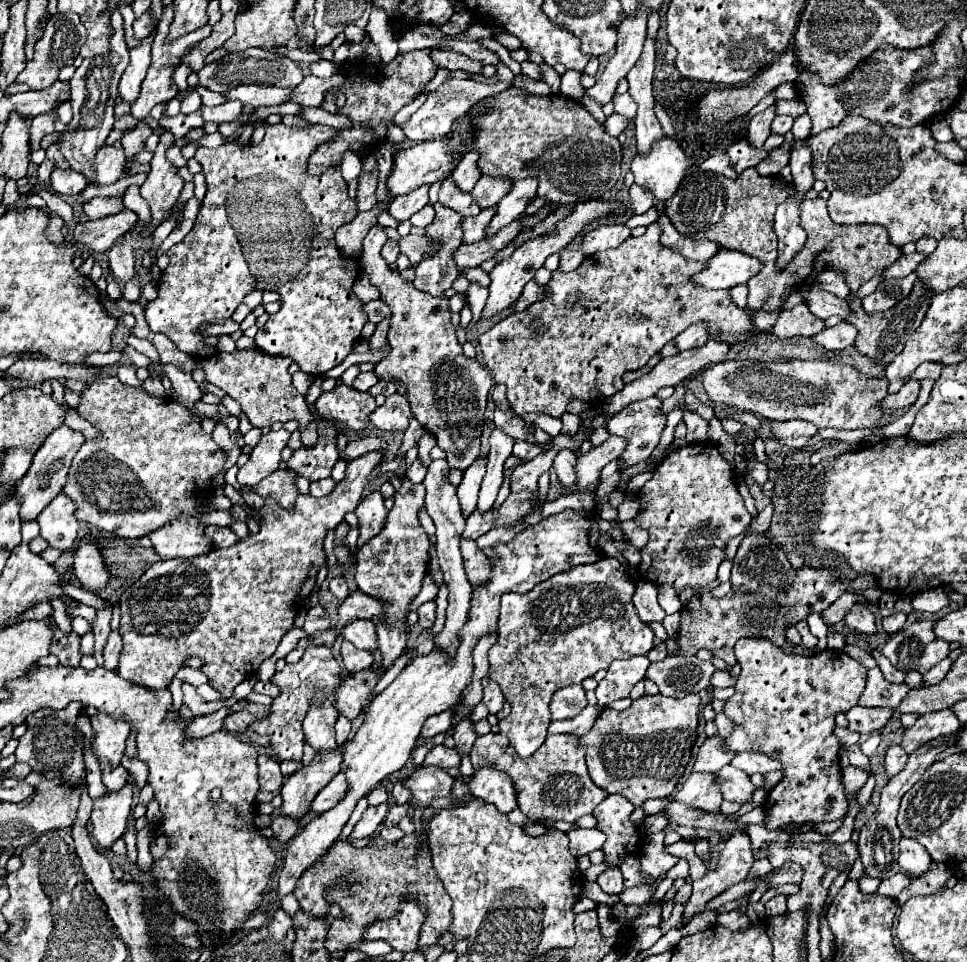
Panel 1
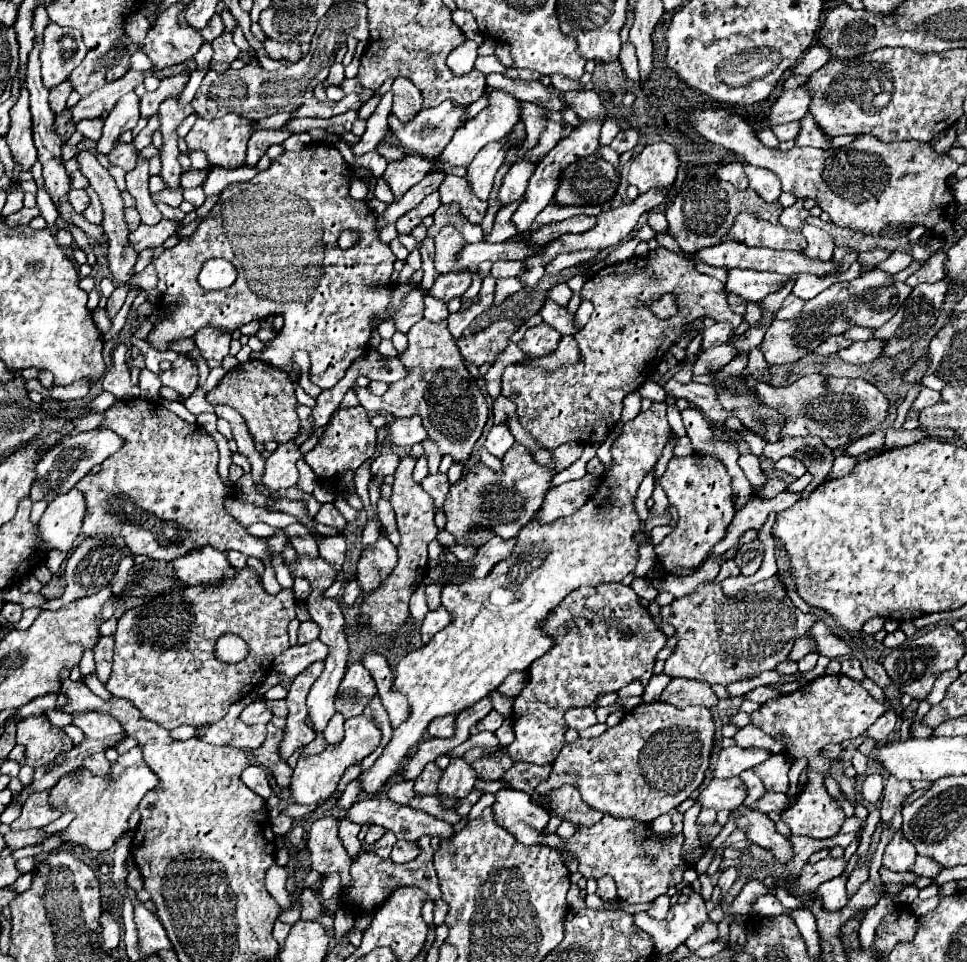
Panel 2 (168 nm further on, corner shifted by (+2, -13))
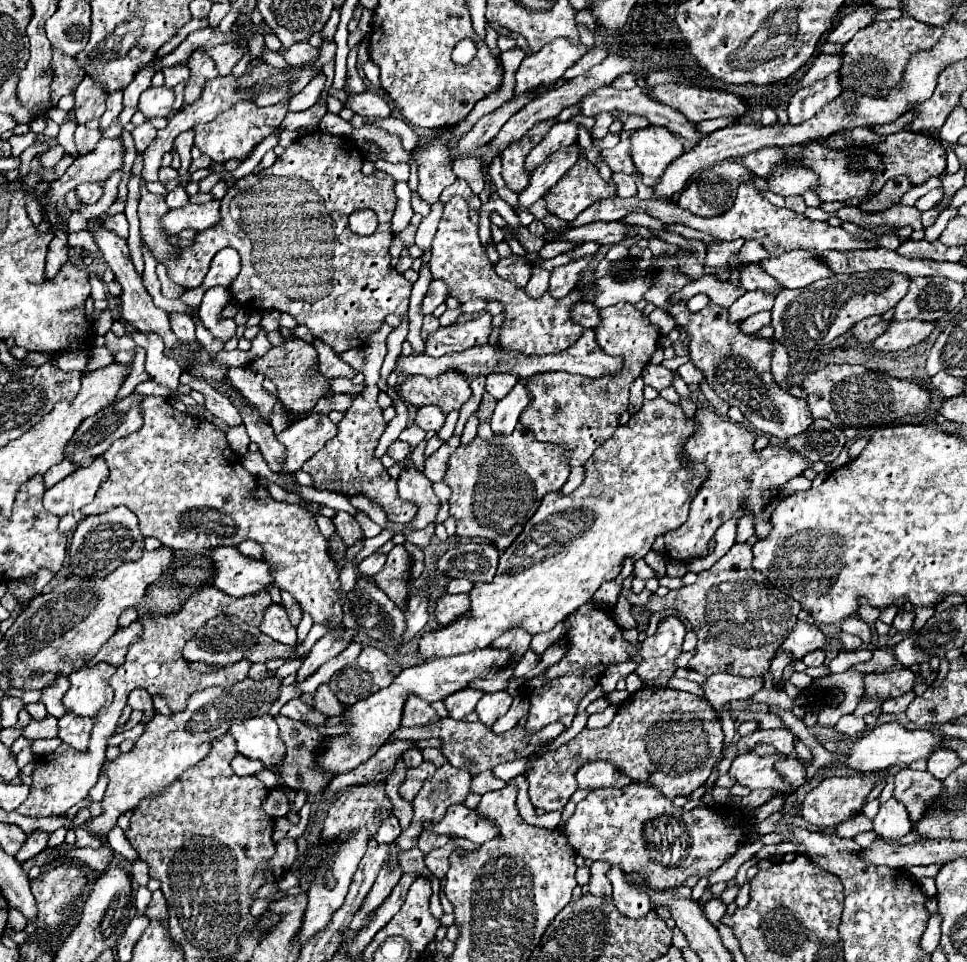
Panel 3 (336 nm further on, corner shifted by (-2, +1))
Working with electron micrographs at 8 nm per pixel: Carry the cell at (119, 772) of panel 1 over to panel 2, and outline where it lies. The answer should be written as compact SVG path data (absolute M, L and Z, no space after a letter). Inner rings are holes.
M92 754L92 756L84 758L82 766L88 768L96 776L108 776L108 772L110 772L110 762L106 760L104 754Z

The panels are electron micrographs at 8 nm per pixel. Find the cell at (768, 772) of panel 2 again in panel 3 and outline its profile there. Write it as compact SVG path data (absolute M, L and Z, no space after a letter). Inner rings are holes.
M782 756L776 764L774 770L782 776L782 780L790 786L802 786L804 784L804 776L806 776L806 768L802 766L802 762L794 756Z

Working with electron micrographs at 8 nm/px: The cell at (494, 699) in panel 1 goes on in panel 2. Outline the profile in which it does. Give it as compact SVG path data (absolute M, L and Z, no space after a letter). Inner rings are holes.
M492 710L486 718L482 718L482 720L478 722L478 730L490 730L490 732L496 732L496 730L500 728L502 722L504 722L504 718L502 718L496 710Z

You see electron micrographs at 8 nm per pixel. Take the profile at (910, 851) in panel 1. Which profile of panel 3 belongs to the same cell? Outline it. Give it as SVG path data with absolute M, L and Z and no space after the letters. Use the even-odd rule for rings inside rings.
M890 798L886 804L880 806L878 816L874 818L874 832L876 836L888 840L888 842L898 842L912 830L912 822L908 812L904 810L902 802Z

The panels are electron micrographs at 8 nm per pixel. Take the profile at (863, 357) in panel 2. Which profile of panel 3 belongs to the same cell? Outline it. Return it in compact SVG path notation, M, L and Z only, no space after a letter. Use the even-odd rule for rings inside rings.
M894 320L894 322L890 322L888 330L872 342L872 348L882 350L882 352L906 350L906 348L922 342L924 338L928 338L932 328L934 328L934 322L922 322L922 320L896 322Z

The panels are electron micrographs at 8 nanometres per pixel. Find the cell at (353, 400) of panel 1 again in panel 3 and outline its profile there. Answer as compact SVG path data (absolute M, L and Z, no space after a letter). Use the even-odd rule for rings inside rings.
M384 324L376 334L372 334L372 338L366 340L366 346L364 346L366 364L362 368L362 374L366 376L364 390L354 398L352 406L344 412L344 418L338 424L338 434L330 442L326 442L326 446L318 454L308 458L302 466L302 470L312 476L316 488L340 492L344 496L364 494L366 498L374 498L382 504L388 520L398 522L398 524L408 524L410 518L414 518L414 504L404 502L398 496L396 480L392 480L390 474L386 472L386 468L382 466L382 462L374 458L378 438L382 436L382 432L386 428L386 420L382 418L382 408L378 406L376 396L380 392L380 388L378 388L380 366L386 356L386 336L390 332L392 332L392 328L388 324Z

